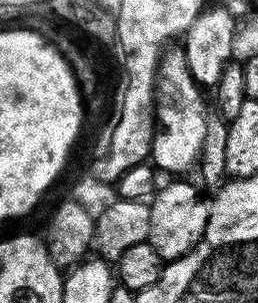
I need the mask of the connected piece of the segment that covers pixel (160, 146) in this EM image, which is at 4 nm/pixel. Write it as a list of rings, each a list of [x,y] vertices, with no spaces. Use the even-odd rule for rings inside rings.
[[[168,47],[163,50],[156,70],[156,134],[152,140],[151,164],[157,170],[165,169],[168,175],[184,175],[187,169],[192,169],[201,160],[205,152],[204,136],[210,128],[209,122],[204,122],[204,101],[200,95],[201,86],[197,85],[188,69],[188,60],[184,57],[183,48]]]

